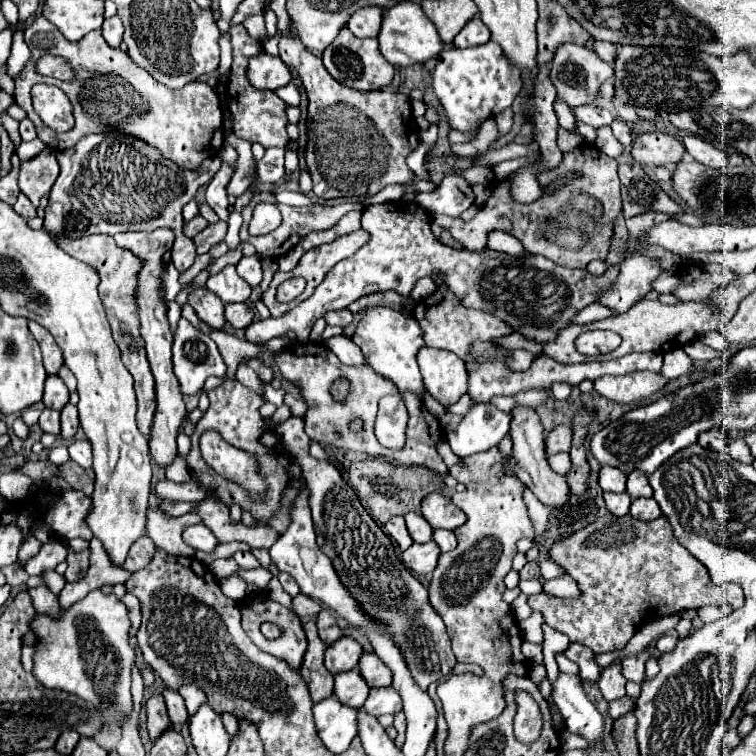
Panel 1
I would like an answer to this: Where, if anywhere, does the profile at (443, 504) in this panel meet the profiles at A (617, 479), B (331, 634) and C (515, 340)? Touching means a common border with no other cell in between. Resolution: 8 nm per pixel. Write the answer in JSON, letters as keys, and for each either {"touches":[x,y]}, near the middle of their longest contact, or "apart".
{"A":"apart","B":"apart","C":"apart"}

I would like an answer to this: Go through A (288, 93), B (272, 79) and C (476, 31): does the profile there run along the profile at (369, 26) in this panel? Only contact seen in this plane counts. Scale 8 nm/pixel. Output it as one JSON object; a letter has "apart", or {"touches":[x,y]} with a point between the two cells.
{"A":"apart","B":"apart","C":"apart"}

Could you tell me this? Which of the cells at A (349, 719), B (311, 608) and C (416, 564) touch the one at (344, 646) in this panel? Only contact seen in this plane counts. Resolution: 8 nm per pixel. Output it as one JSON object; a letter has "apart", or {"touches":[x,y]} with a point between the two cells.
{"A":"apart","B":"apart","C":"apart"}

